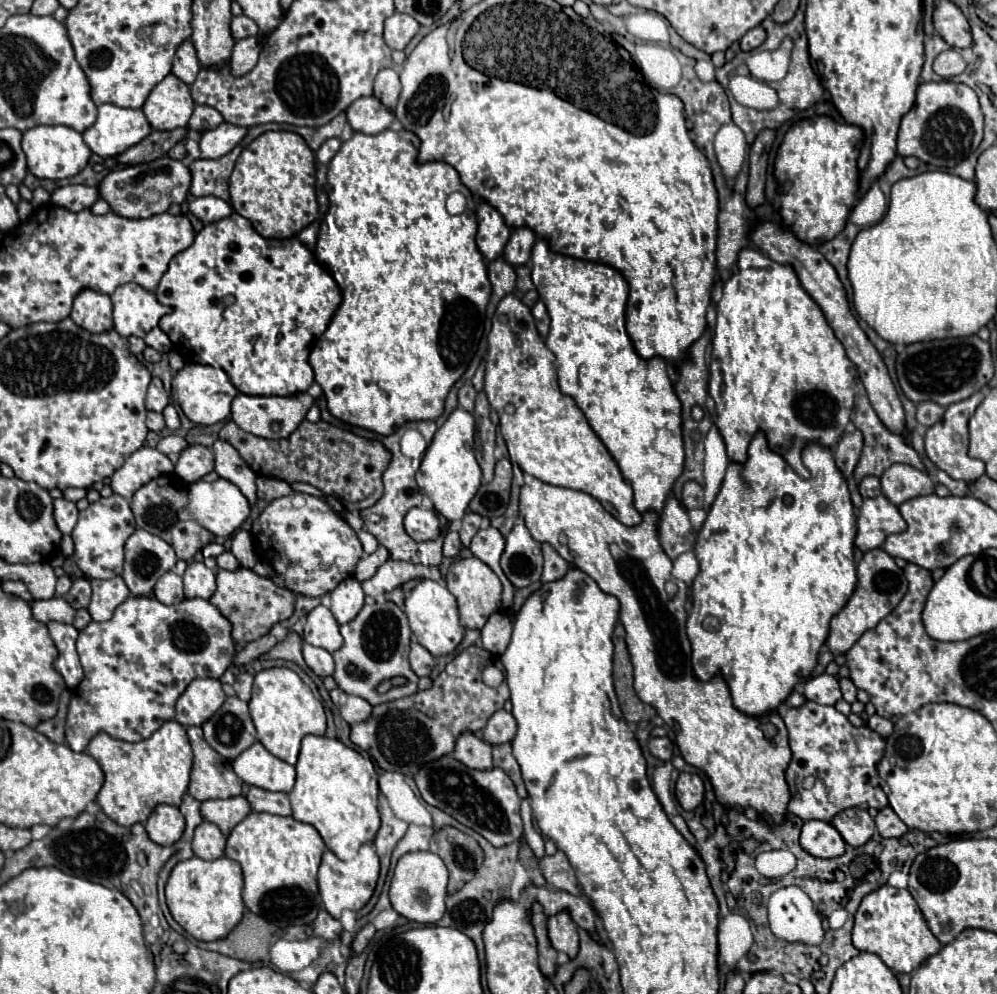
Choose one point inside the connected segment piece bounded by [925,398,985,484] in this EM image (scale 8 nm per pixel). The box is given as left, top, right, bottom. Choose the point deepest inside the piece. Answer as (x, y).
(946, 443)

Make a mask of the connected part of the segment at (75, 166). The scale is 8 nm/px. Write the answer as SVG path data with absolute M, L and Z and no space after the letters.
M35 126L23 132L21 148L27 156L27 170L35 174L37 178L49 178L49 180L61 180L75 176L81 172L91 156L89 146L83 142L81 134L69 126Z

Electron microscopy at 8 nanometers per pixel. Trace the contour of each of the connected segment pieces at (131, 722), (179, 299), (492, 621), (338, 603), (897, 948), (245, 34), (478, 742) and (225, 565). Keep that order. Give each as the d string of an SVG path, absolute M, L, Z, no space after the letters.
M129 596L127 602L123 602L123 606L119 606L119 610L115 610L115 614L113 614L111 620L107 620L107 622L89 622L83 630L79 630L77 652L79 652L79 658L81 658L81 664L83 664L83 670L85 670L85 678L73 690L73 696L71 696L71 702L69 702L69 714L67 714L67 724L65 724L65 740L67 740L67 746L73 752L83 752L87 748L89 740L93 736L97 736L99 732L105 732L105 734L109 734L109 736L113 736L117 740L125 740L125 742L141 742L141 740L149 738L165 722L169 722L169 720L175 718L175 702L183 694L183 690L191 684L191 680L195 680L195 678L209 678L209 676L215 678L215 680L219 680L223 676L223 672L229 666L233 666L235 642L231 638L231 622L209 600L191 598L191 600L183 600L181 604L167 606L167 604L161 604L153 596L143 596L143 598Z
M235 212L203 226L195 242L169 262L169 270L163 274L155 296L161 304L173 308L173 312L165 314L159 322L159 328L173 342L173 350L177 350L185 362L223 368L239 392L255 396L297 394L313 384L313 370L307 362L309 350L315 338L327 330L341 304L337 282L305 244L297 238L267 240L253 230L251 222Z
M501 612L491 614L487 624L481 630L483 648L495 656L501 656L503 650L507 650L507 646L509 646L511 630L513 630L513 626L511 626L511 620L507 614L501 614Z
M355 578L343 580L331 594L331 612L339 624L353 620L365 604L365 594L361 584Z
M883 884L871 894L867 894L861 900L859 910L855 912L853 946L861 952L877 954L893 972L909 974L925 958L937 954L941 948L941 942L927 928L927 922L917 902L911 898L909 890L897 890L889 884Z
M235 16L233 22L231 22L231 32L233 32L233 38L235 40L241 40L241 38L249 38L249 36L257 36L259 30L257 30L257 24L247 18L247 16Z
M463 732L457 742L453 756L463 762L467 768L477 768L477 770L489 770L493 768L491 764L491 744L477 736L475 732Z
M223 552L221 556L217 556L217 566L223 570L237 570L241 564L231 552Z

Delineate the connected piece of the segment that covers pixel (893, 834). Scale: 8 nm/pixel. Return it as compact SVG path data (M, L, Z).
M891 806L879 810L879 814L875 816L875 824L883 838L899 838L909 830L905 822L899 822L899 816L893 812Z

